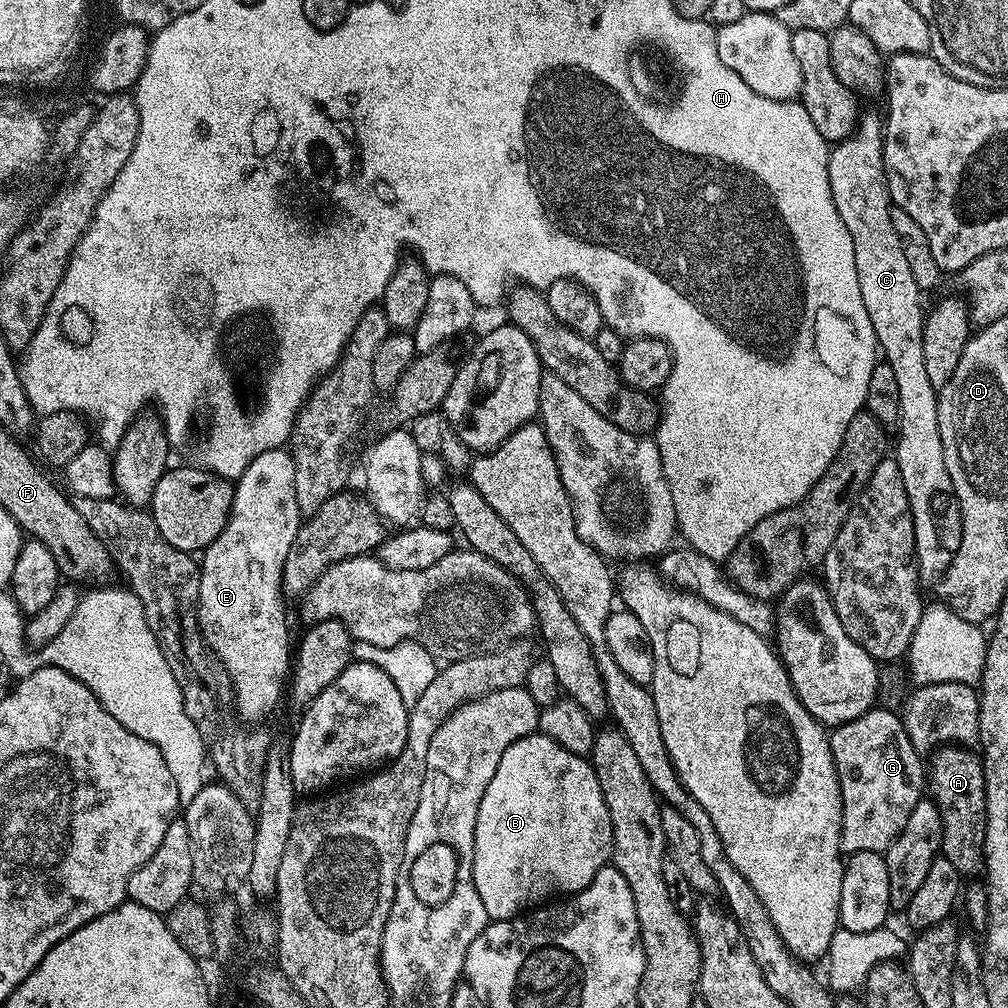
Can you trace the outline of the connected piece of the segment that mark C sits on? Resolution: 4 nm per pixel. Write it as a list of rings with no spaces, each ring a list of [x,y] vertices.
[[[868,112],[865,116],[863,113],[852,135],[847,140],[839,141],[831,149],[828,158],[828,177],[834,206],[842,222],[846,222],[846,230],[850,230],[850,238],[854,242],[854,262],[862,290],[862,302],[866,302],[866,314],[870,314],[870,322],[874,326],[879,351],[890,366],[894,379],[898,381],[900,437],[897,440],[895,437],[894,440],[894,459],[896,465],[902,470],[902,482],[910,498],[910,510],[914,522],[916,568],[920,572],[920,583],[924,586],[939,585],[950,566],[953,553],[950,548],[948,552],[947,546],[940,541],[940,528],[936,525],[935,514],[932,513],[932,500],[938,499],[943,492],[946,494],[952,492],[952,479],[944,454],[944,436],[938,426],[938,392],[930,384],[923,356],[926,308],[920,305],[922,290],[914,282],[914,274],[910,274],[910,262],[906,262],[904,242],[896,229],[894,205],[892,197],[888,194],[888,175],[884,173],[884,126],[881,113],[880,116],[876,112]]]

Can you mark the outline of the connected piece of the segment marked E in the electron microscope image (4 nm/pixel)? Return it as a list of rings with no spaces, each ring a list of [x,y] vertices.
[[[287,447],[271,448],[265,452],[260,452],[254,462],[250,462],[250,466],[246,466],[246,470],[240,475],[240,479],[235,481],[232,490],[232,509],[228,511],[228,521],[222,530],[222,534],[218,534],[218,538],[214,538],[214,542],[210,547],[205,548],[202,553],[202,559],[199,561],[200,569],[200,611],[198,619],[200,622],[200,632],[204,635],[204,640],[208,643],[208,649],[214,653],[220,662],[220,667],[224,669],[231,685],[232,695],[234,697],[234,709],[241,721],[244,722],[260,722],[263,716],[268,716],[276,708],[276,703],[280,700],[280,695],[285,695],[286,681],[290,676],[290,648],[288,652],[288,612],[284,609],[286,603],[285,597],[282,595],[282,570],[286,562],[286,554],[290,554],[291,543],[294,542],[295,535],[298,534],[302,517],[298,510],[298,502],[294,498],[294,462],[292,461],[292,453]]]

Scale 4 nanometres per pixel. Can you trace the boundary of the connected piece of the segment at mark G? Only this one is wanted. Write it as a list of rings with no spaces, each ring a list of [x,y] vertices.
[[[873,706],[869,712],[854,718],[845,724],[835,725],[831,733],[832,761],[836,764],[836,773],[840,779],[840,793],[844,803],[844,821],[840,846],[845,853],[878,852],[885,853],[898,838],[910,810],[922,799],[926,788],[926,764],[916,753],[910,738],[904,729],[903,719],[881,706]]]

